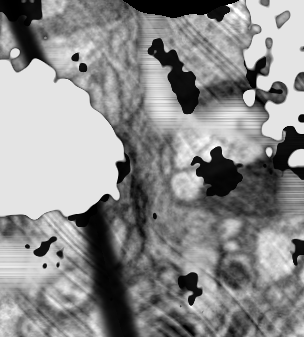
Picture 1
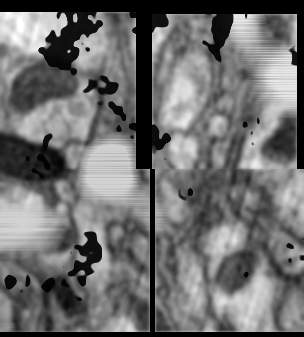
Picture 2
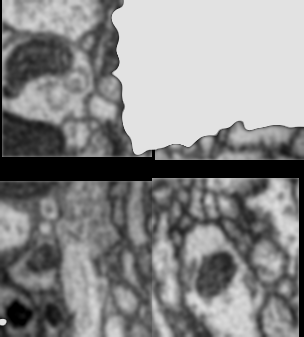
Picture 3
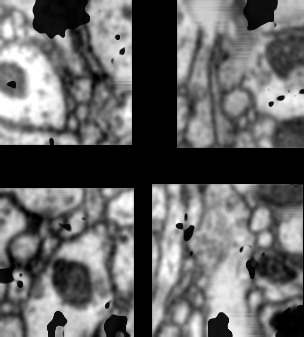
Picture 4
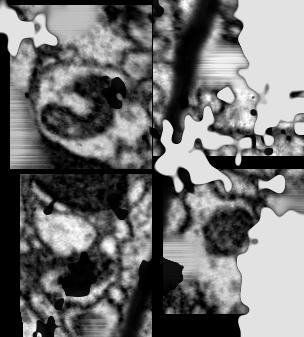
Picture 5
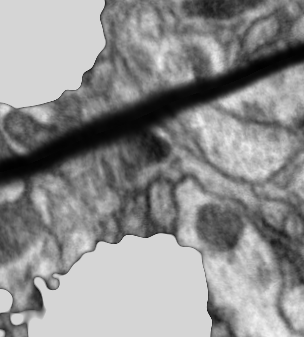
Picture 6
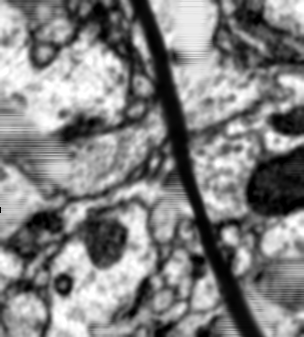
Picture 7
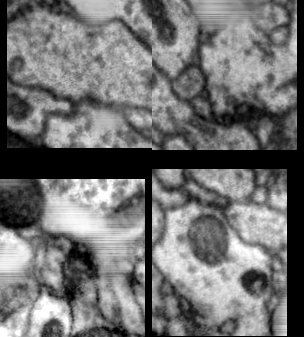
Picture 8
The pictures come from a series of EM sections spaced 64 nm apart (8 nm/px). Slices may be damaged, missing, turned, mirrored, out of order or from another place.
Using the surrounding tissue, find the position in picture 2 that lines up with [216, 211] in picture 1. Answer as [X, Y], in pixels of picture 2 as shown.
[67, 169]

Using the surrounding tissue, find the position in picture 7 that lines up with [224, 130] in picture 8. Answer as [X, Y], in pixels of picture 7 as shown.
[107, 140]

